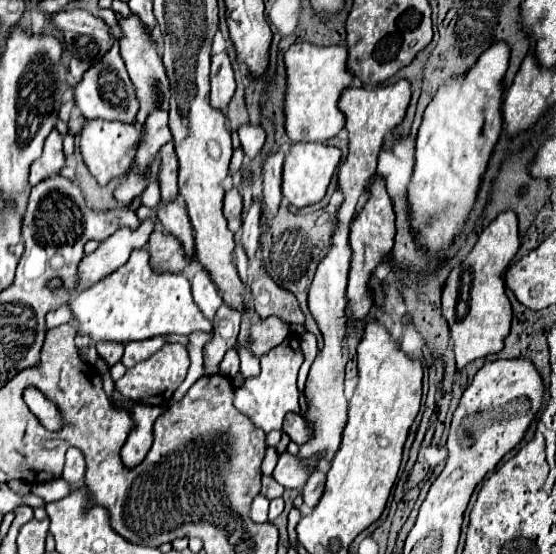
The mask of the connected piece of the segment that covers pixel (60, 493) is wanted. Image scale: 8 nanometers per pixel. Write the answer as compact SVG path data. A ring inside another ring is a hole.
M55 479L41 483L34 483L31 492L43 498L45 503L63 499L71 492L70 485L64 479Z

